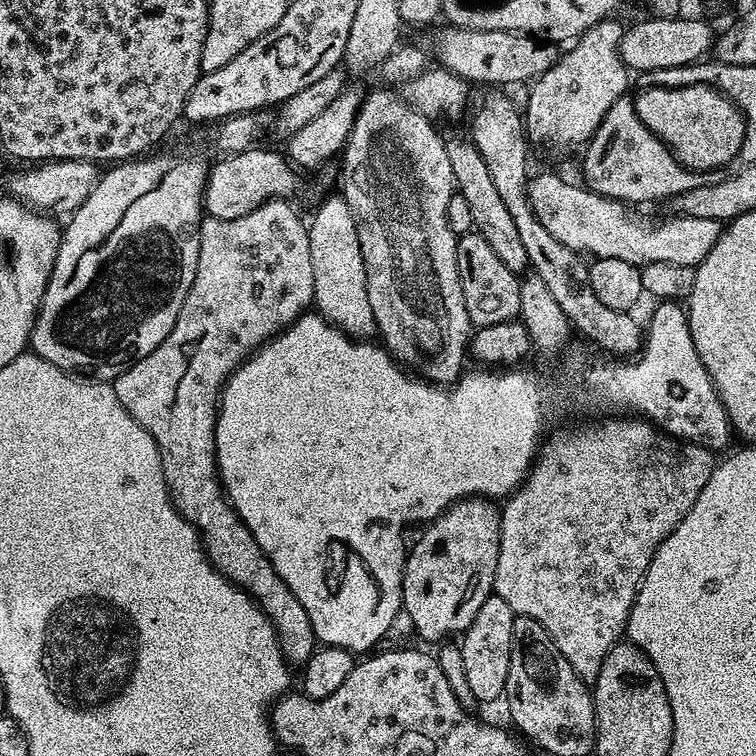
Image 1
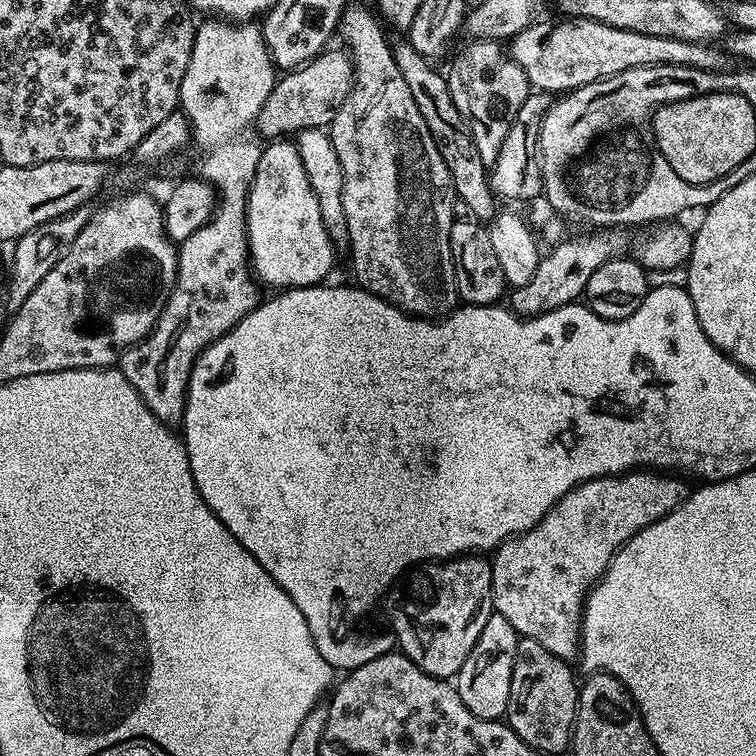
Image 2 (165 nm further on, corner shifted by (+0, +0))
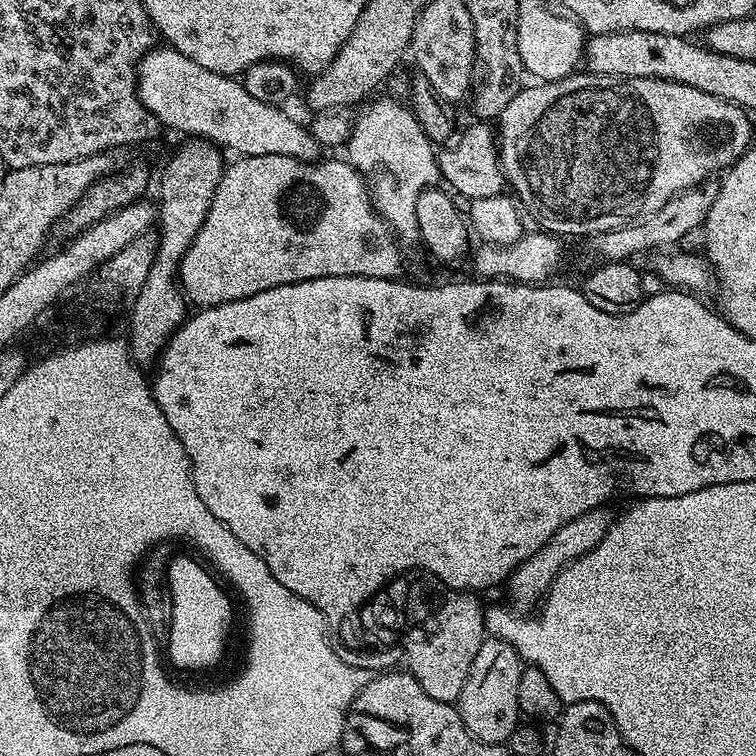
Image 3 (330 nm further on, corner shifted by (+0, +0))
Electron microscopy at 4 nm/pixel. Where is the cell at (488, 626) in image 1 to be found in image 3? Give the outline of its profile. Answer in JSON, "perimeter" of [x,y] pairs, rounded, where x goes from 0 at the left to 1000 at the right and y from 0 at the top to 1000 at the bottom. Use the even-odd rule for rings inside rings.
{"perimeter":[[[642,845],[640,853],[627,865],[622,892],[616,892],[616,907],[606,927],[608,948],[632,976],[644,984],[667,984],[672,981],[681,964],[689,956],[690,943],[685,929],[685,902],[690,888],[688,868],[668,847]]]}

